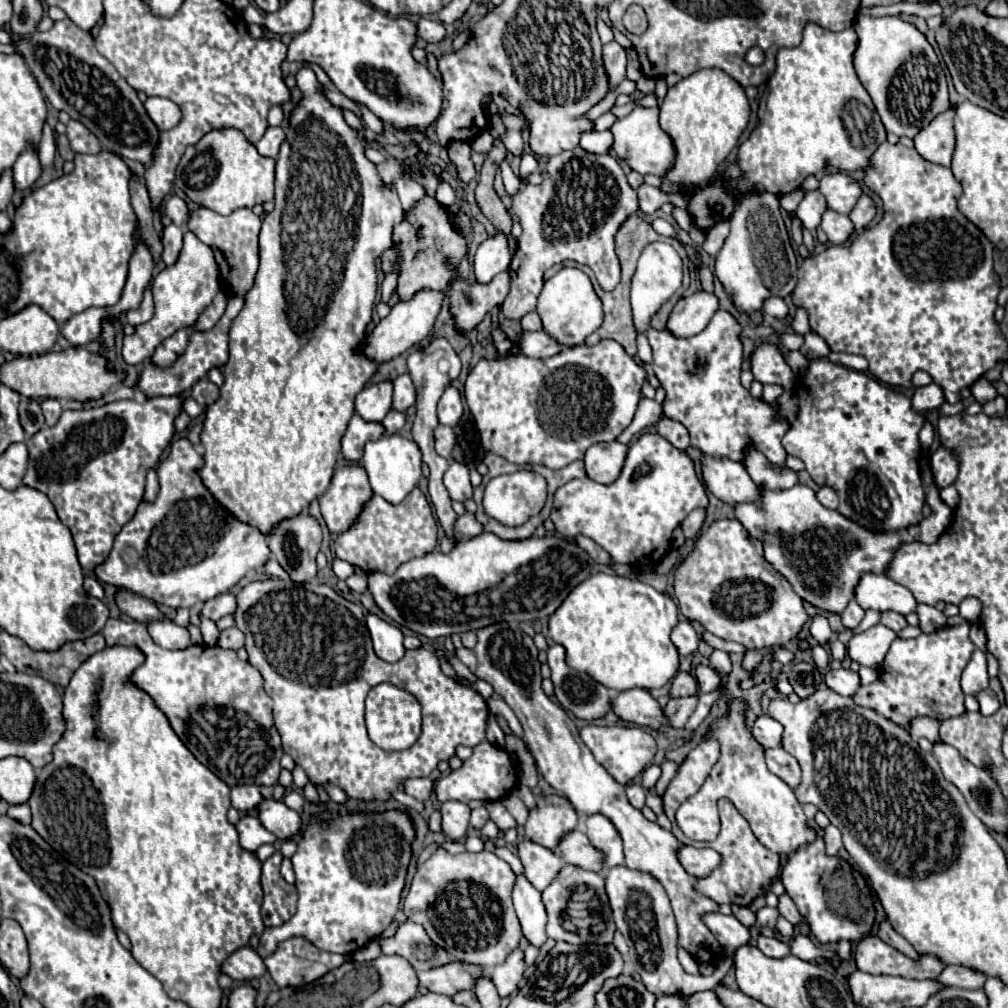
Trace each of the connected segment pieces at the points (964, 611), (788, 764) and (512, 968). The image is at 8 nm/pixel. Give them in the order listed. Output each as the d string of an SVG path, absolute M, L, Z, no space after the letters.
M973 597L965 599L961 605L959 605L959 617L963 617L965 621L977 621L979 619L979 613L981 613L981 603Z
M783 747L775 749L765 749L765 761L767 769L781 777L789 787L797 787L801 781L801 769L795 757L791 757Z
M515 949L507 961L503 965L497 965L493 969L493 983L497 987L499 997L509 997L513 991L517 991L519 981L523 979L523 971L525 971L525 961L523 961L523 951Z

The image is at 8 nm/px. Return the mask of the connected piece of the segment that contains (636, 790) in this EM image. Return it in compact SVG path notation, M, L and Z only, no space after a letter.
M627 785L627 799L635 809L645 807L645 789L641 785Z

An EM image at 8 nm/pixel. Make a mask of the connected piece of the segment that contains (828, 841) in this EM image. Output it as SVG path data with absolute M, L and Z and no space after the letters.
M829 825L829 827L825 829L823 839L825 839L825 853L831 855L831 857L837 855L839 849L843 847L843 843L841 843L841 833L839 833L839 829L833 827L833 825Z

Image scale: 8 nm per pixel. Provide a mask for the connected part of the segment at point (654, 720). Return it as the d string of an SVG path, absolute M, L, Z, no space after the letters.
M629 689L617 693L611 699L611 703L613 711L627 723L635 723L639 727L651 727L655 731L659 731L667 723L661 705L647 689Z

